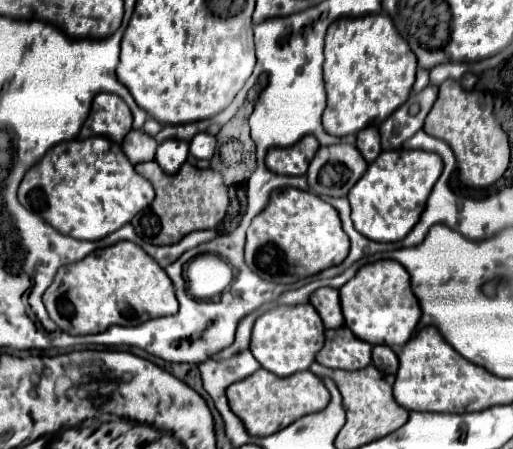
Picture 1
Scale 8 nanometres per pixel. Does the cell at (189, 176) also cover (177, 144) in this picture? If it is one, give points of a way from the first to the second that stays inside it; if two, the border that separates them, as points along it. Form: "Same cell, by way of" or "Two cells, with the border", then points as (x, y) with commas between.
Two cells, with the border (154, 160), (158, 162), (158, 165), (167, 174), (176, 174), (180, 170), (180, 167), (185, 162), (187, 162)

